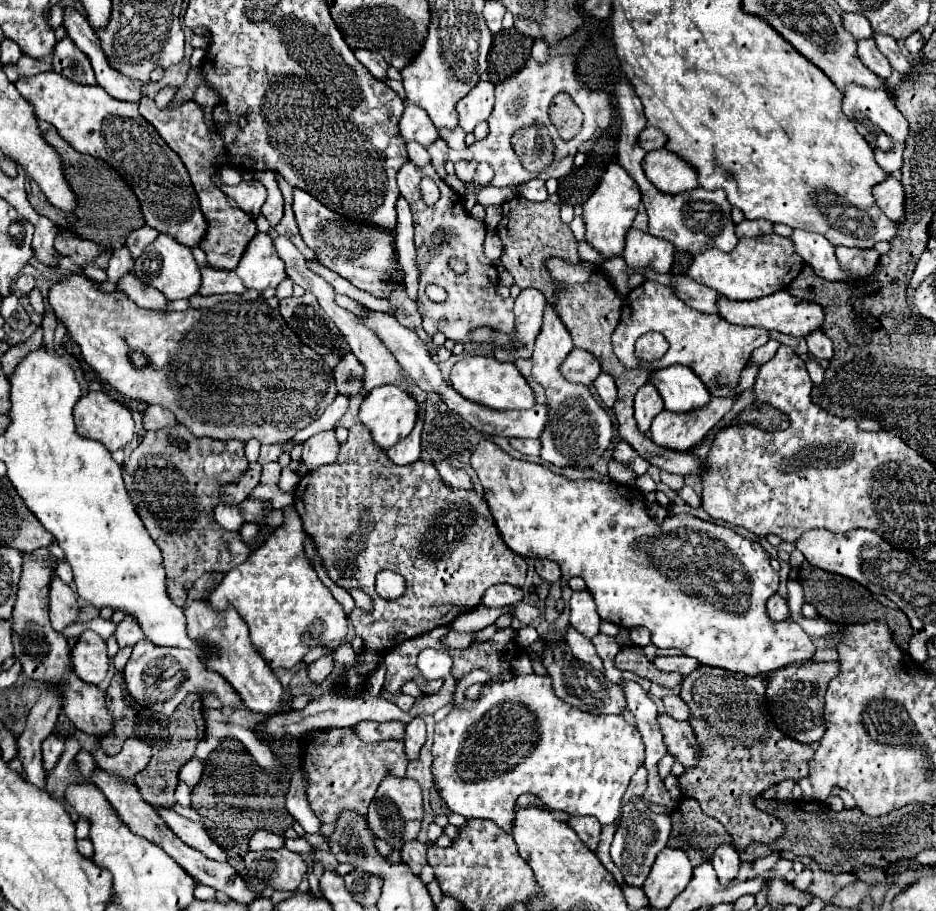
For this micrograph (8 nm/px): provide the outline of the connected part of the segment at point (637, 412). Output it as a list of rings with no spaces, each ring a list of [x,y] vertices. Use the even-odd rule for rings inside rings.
[[[650,382],[644,384],[636,392],[636,398],[634,398],[634,418],[638,422],[640,432],[646,432],[652,424],[652,418],[662,410],[664,410],[664,406],[662,406],[662,398],[660,398],[658,390]]]

